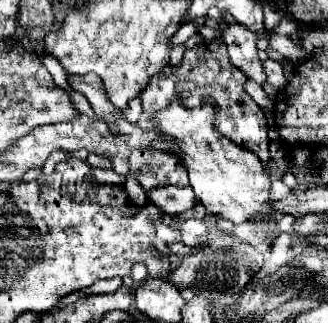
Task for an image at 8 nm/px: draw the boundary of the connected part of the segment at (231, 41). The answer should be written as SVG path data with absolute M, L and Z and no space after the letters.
M232 23L226 31L222 31L222 41L228 47L228 55L234 67L238 67L244 75L252 77L258 85L266 81L262 59L258 57L256 35L248 31L242 23Z

